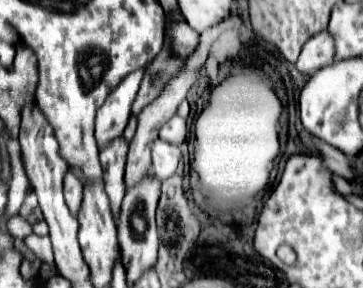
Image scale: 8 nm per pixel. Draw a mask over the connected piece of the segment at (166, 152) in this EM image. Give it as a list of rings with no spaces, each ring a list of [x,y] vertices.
[[[160,138],[152,142],[152,166],[154,166],[154,174],[158,176],[158,180],[166,180],[170,174],[174,174],[180,158],[182,154],[178,146],[168,144]]]

